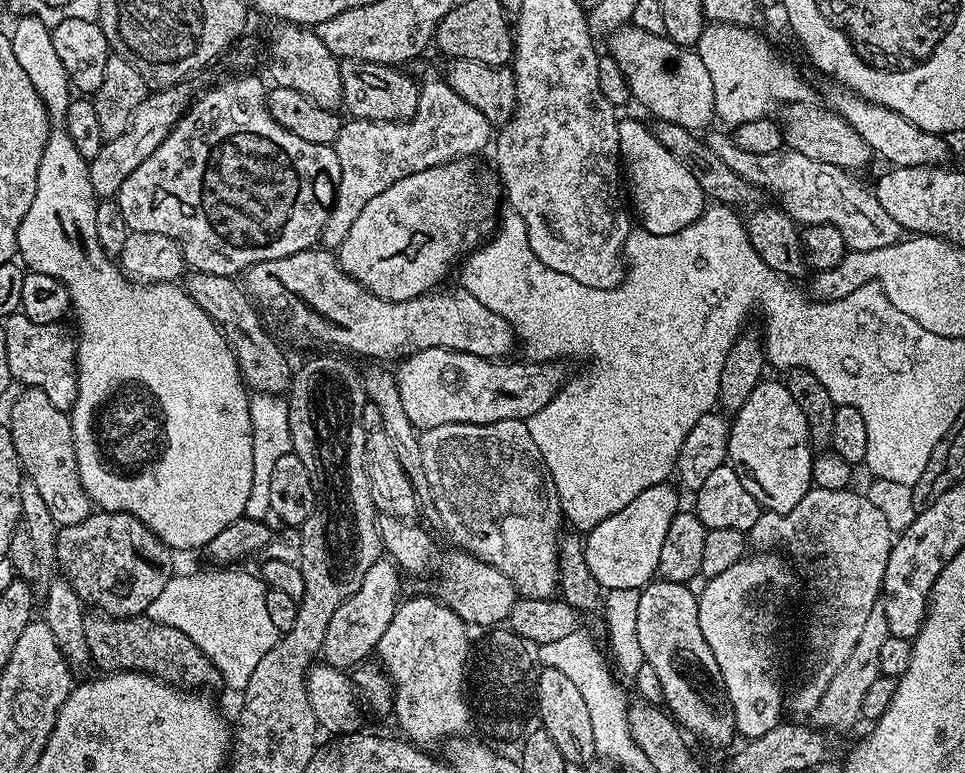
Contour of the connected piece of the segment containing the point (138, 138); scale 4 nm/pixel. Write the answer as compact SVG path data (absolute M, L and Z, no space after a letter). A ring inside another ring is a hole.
M182 83L177 84L175 88L149 91L138 110L134 110L134 115L130 117L130 126L126 126L126 130L122 130L118 138L105 140L102 150L98 150L98 158L88 161L88 177L96 197L115 197L122 182L126 182L126 178L130 178L130 174L134 174L134 170L138 170L138 166L142 166L142 162L146 162L146 158L154 154L154 150L168 136L169 130L187 112L190 103L188 87L187 83Z

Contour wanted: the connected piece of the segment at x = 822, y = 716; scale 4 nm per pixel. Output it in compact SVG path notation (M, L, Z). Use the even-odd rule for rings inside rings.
M877 606L870 610L870 615L862 625L858 642L854 642L854 650L850 650L846 662L842 662L834 678L830 678L830 686L826 686L826 694L822 694L822 702L818 702L818 706L810 714L811 723L815 727L835 734L835 732L848 732L855 726L856 719L864 712L863 696L874 683L874 678L881 675L878 658L882 655L882 646L888 635L886 614Z

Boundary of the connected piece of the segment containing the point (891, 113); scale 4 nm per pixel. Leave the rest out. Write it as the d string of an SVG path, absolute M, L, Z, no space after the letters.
M832 86L828 92L828 98L832 110L853 126L854 130L862 135L862 140L866 142L868 148L877 157L882 156L891 167L941 165L947 161L945 159L948 156L948 144L943 135L924 131L903 118L902 114L898 114L897 111L878 103L871 103L842 86Z

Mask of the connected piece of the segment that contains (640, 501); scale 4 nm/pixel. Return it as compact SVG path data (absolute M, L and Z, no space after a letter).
M665 482L642 490L630 506L622 506L622 510L618 510L618 514L610 514L610 518L602 518L602 522L594 524L583 537L586 564L602 589L641 589L657 579L662 545L670 531L670 522L674 522L681 507L676 497L677 489L670 485Z

